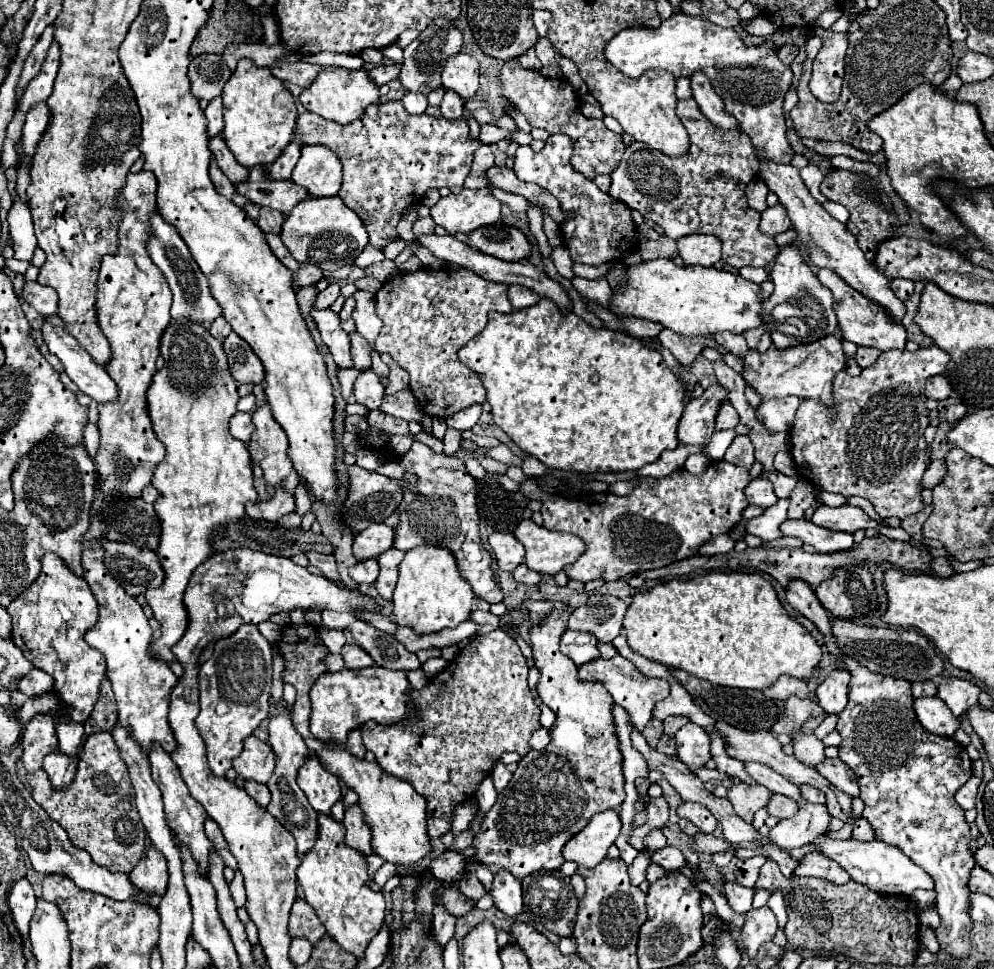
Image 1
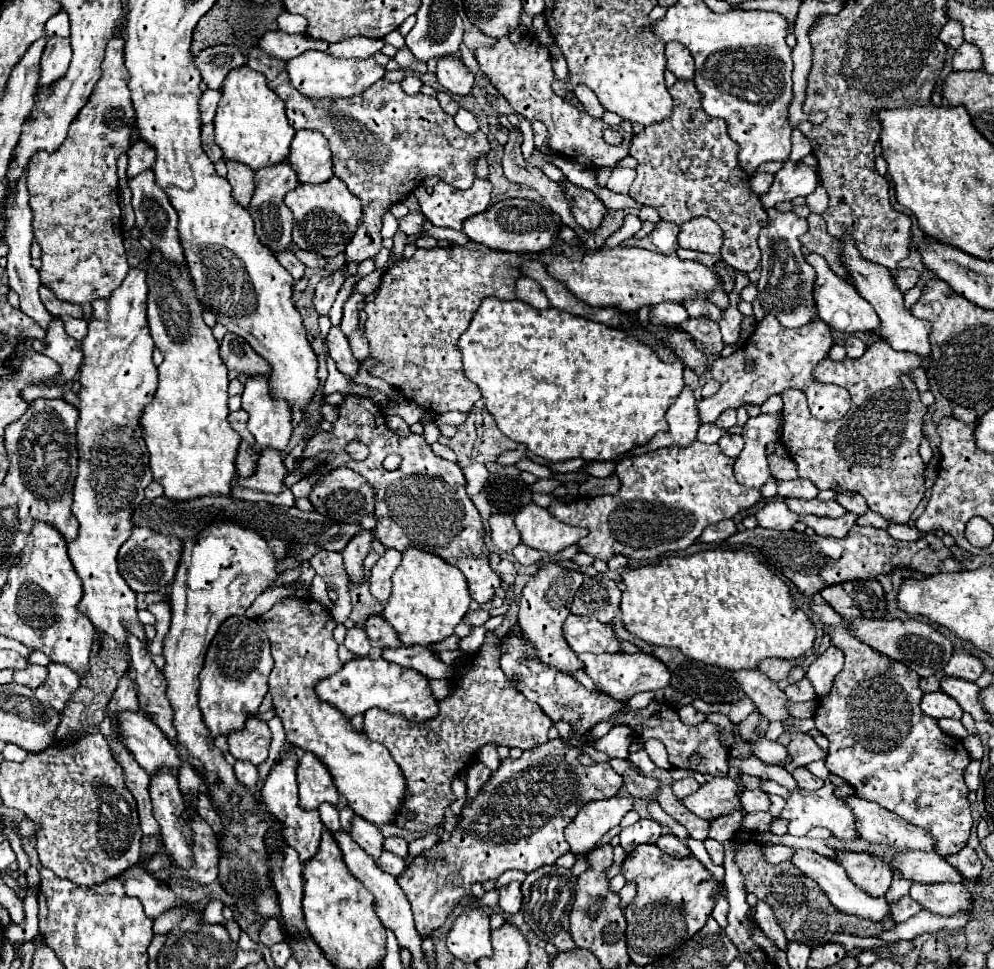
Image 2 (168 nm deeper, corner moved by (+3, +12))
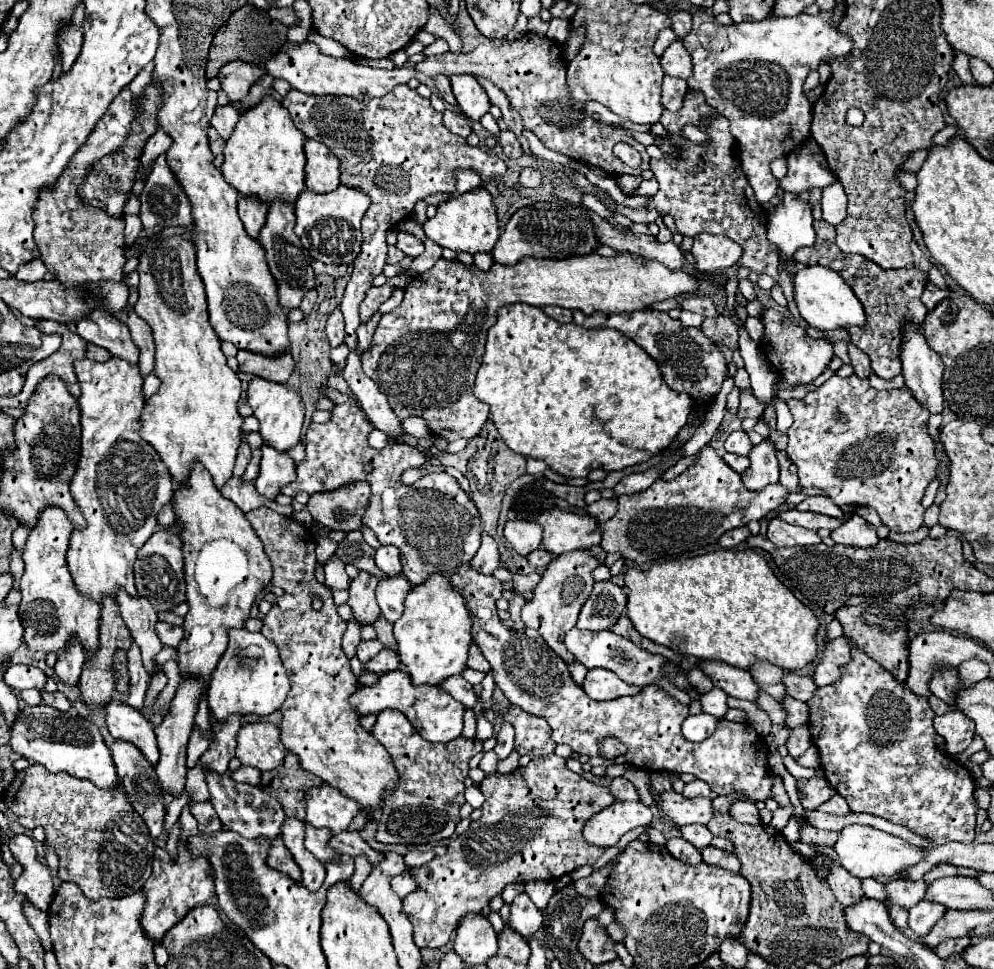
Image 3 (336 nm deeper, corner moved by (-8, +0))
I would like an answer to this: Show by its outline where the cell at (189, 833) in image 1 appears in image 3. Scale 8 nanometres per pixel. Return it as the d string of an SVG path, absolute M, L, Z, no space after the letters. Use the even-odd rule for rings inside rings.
M116 698L106 702L104 710L106 710L108 732L116 740L132 742L136 748L140 748L140 752L152 764L156 764L158 762L156 734L154 734L154 728L146 722L146 718L138 710L134 710L132 706L126 706L124 702L120 702Z

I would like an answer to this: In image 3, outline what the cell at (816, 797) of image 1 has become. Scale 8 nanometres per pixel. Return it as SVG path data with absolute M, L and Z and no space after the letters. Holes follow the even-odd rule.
M810 778L804 786L798 788L798 798L804 810L816 810L834 794L836 794L834 788L824 778Z

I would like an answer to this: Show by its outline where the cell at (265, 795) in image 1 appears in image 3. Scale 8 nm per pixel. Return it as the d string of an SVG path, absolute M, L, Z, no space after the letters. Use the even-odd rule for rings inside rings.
M240 766L238 770L230 772L230 776L232 776L236 782L246 782L246 784L252 784L252 786L258 786L258 784L260 784L260 772L258 772L256 768Z

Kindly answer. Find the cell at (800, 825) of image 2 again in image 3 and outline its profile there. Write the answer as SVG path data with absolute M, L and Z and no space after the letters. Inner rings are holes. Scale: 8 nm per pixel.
M846 826L840 832L840 838L834 846L840 864L852 872L858 878L892 878L900 874L902 870L916 866L924 858L924 850L910 846L902 838L896 838L892 834L886 834L882 830L870 828L870 826Z

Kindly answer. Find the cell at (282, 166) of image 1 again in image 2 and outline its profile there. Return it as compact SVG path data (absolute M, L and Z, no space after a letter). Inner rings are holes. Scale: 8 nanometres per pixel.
M287 160L275 164L275 166L267 166L267 168L259 168L255 172L255 194L253 200L249 204L249 212L255 220L255 234L259 236L259 240L269 246L273 252L275 250L285 250L291 246L291 230L293 230L293 214L291 210L285 206L283 198L289 190L293 190L299 180L295 170L291 168L291 164Z

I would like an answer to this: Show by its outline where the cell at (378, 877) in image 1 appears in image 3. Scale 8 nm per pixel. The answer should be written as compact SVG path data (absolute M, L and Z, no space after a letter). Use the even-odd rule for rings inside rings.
M408 870L402 872L402 874L398 874L398 876L394 876L394 880L392 880L390 884L392 884L392 890L394 890L400 898L406 898L406 896L416 888L416 884L414 884L414 880L412 880L412 876L410 876Z

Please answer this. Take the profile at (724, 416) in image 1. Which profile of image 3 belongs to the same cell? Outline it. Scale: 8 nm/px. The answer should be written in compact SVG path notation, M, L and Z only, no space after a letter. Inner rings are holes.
M732 432L726 438L724 448L726 448L726 452L740 454L740 456L748 456L750 450L752 450L752 444L750 444L750 438L746 436L746 432Z

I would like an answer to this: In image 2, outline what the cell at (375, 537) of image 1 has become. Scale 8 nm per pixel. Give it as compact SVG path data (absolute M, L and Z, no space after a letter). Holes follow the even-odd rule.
M361 530L355 538L351 538L351 542L345 546L343 550L343 562L345 562L345 570L349 574L351 582L361 582L365 576L363 570L363 560L371 550L371 544L375 540L373 530Z

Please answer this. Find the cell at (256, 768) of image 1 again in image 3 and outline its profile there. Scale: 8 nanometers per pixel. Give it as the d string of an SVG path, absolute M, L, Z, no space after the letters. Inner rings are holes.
M272 722L244 724L236 734L236 758L244 766L274 770L284 762L286 748L280 742L280 730Z

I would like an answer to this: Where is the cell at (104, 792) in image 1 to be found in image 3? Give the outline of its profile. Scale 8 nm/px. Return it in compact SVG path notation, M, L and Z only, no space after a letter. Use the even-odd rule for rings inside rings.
M32 764L26 770L18 772L14 782L4 790L2 800L18 816L20 824L28 830L42 826L46 830L46 842L56 850L60 858L58 878L62 882L74 882L80 886L84 896L90 900L98 898L122 898L140 890L150 878L150 862L154 856L154 838L150 836L144 820L126 800L122 790L100 790L88 780L78 780L66 772L52 774L44 766Z

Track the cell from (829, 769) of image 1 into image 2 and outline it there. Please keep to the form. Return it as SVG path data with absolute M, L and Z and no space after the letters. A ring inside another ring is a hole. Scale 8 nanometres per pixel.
M791 734L791 742L787 748L789 748L789 754L793 758L791 768L799 768L799 766L811 764L815 760L827 758L827 750L819 748L809 734Z

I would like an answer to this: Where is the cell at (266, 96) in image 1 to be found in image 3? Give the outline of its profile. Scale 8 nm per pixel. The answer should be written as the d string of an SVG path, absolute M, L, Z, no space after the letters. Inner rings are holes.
M266 96L264 102L240 116L236 130L226 142L220 170L226 182L244 196L254 196L264 204L274 200L294 204L304 190L304 140L304 134L290 122L288 110Z

